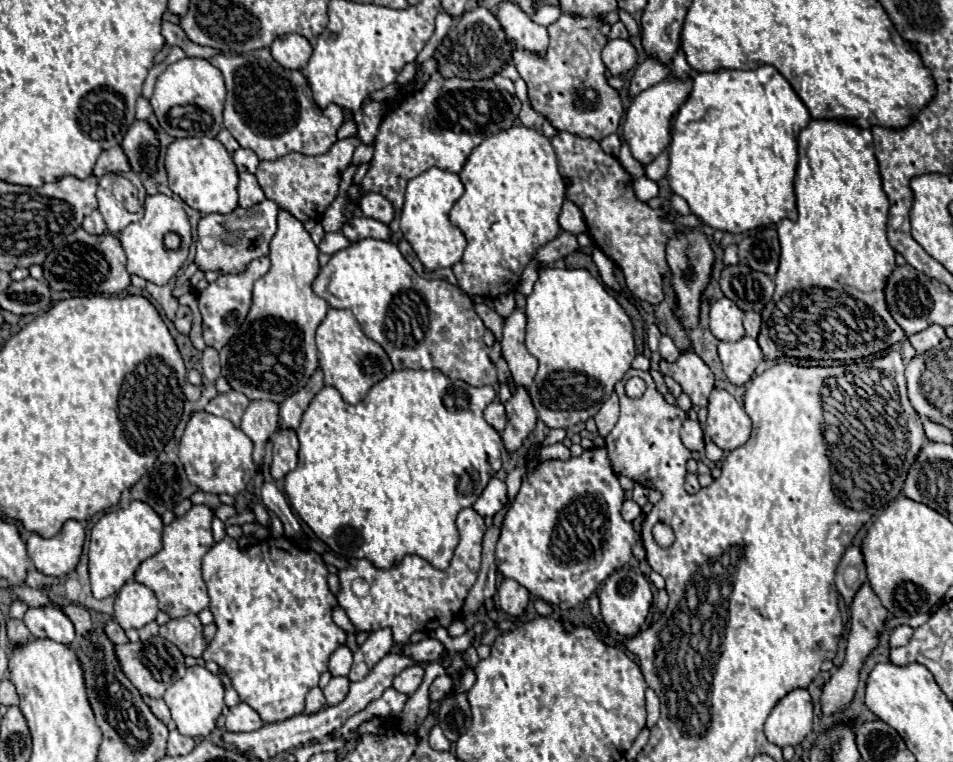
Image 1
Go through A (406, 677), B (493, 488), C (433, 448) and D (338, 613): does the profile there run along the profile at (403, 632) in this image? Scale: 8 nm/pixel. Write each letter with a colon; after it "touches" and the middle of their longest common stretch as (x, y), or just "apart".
A: apart
B: touches (477, 512)
C: touches (420, 555)
D: touches (348, 617)

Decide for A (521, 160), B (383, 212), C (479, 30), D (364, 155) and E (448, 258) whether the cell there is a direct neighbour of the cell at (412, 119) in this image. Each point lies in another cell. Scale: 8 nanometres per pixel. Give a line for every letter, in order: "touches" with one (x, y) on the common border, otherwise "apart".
A: touches (480, 141)
B: touches (383, 197)
C: touches (465, 76)
D: touches (372, 153)
E: touches (418, 175)

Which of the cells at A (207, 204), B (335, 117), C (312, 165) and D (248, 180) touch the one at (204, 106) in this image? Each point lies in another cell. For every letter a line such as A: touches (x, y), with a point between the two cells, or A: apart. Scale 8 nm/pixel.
A: touches (195, 136)
B: touches (225, 87)
C: apart
D: apart

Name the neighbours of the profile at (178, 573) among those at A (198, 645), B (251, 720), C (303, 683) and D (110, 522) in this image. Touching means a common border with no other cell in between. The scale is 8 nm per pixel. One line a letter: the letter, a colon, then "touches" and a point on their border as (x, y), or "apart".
A: touches (184, 615)
B: apart
C: touches (203, 578)
D: touches (150, 555)

